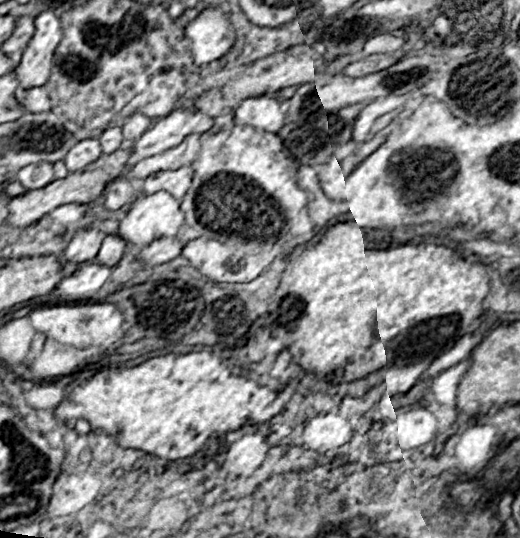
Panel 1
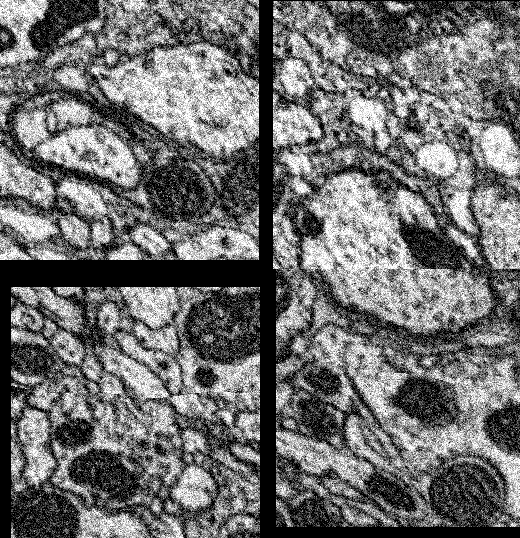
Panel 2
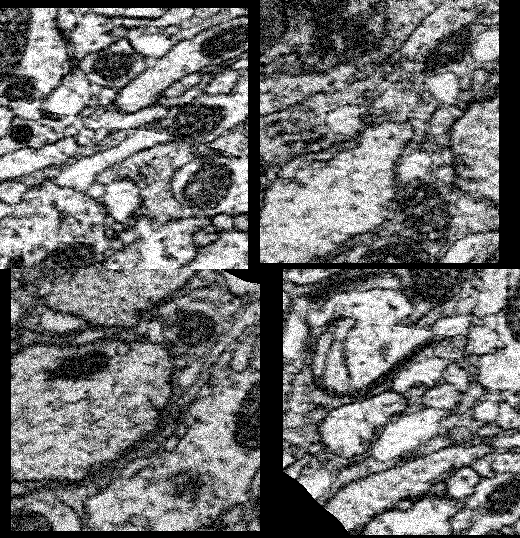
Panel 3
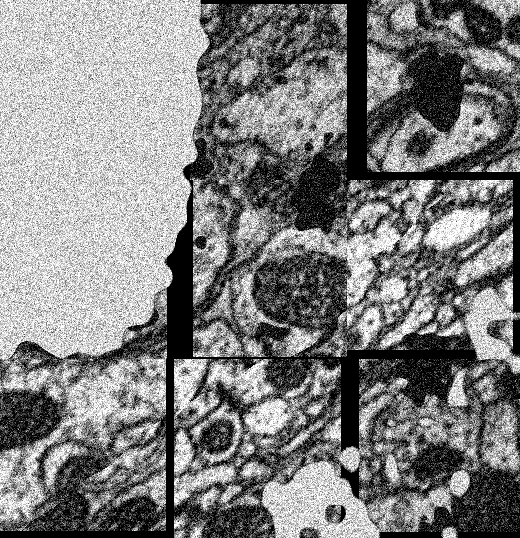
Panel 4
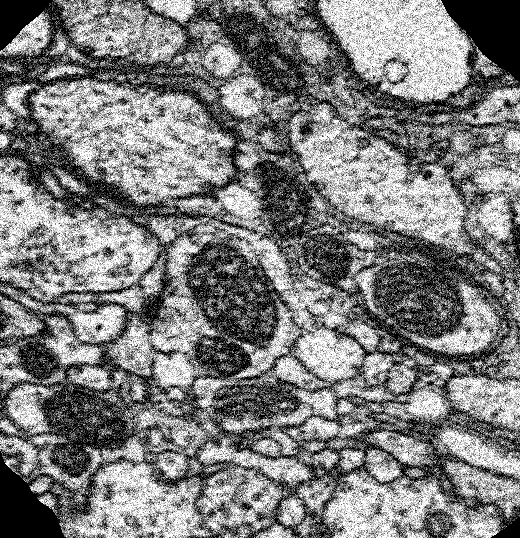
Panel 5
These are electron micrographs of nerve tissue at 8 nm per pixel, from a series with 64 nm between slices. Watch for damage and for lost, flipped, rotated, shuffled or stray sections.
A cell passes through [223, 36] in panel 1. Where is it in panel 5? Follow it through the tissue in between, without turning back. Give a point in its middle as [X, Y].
[172, 466]

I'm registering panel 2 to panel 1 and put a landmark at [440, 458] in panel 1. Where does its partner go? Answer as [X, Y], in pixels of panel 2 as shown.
[467, 134]

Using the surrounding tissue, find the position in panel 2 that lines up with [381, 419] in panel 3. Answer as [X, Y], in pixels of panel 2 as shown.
[23, 188]

